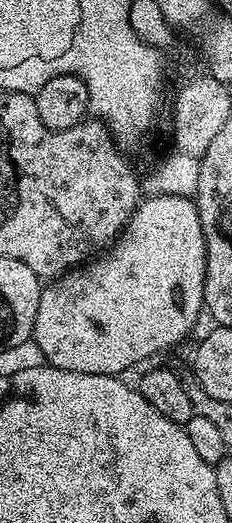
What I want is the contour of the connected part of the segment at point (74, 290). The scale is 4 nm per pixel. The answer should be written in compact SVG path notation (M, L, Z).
M156 194L152 198L145 197L137 205L136 211L129 218L118 237L101 253L91 260L71 269L59 278L49 281L40 291L38 300L38 316L32 329L32 338L42 350L45 363L57 366L70 372L86 372L87 374L123 375L123 370L176 346L196 326L200 314L204 310L204 265L206 264L206 240L202 236L202 220L198 216L198 208L191 197L183 198L173 194Z

